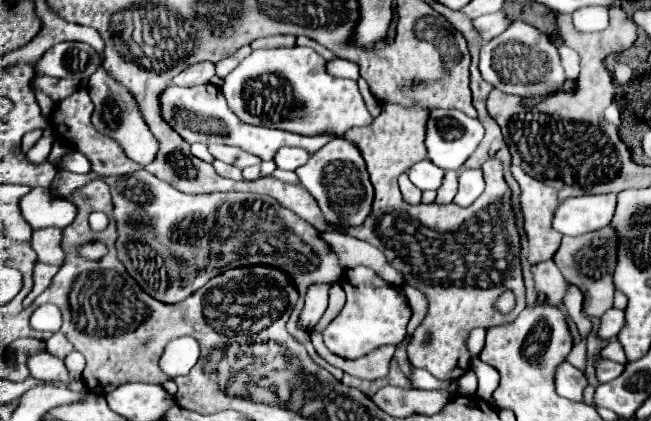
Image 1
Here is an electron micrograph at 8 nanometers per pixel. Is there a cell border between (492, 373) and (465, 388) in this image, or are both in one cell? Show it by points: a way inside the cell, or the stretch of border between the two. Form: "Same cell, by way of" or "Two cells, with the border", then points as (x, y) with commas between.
Two cells, with the border (470, 367), (472, 368), (472, 370), (474, 370), (477, 376), (477, 390), (475, 391), (474, 396)

